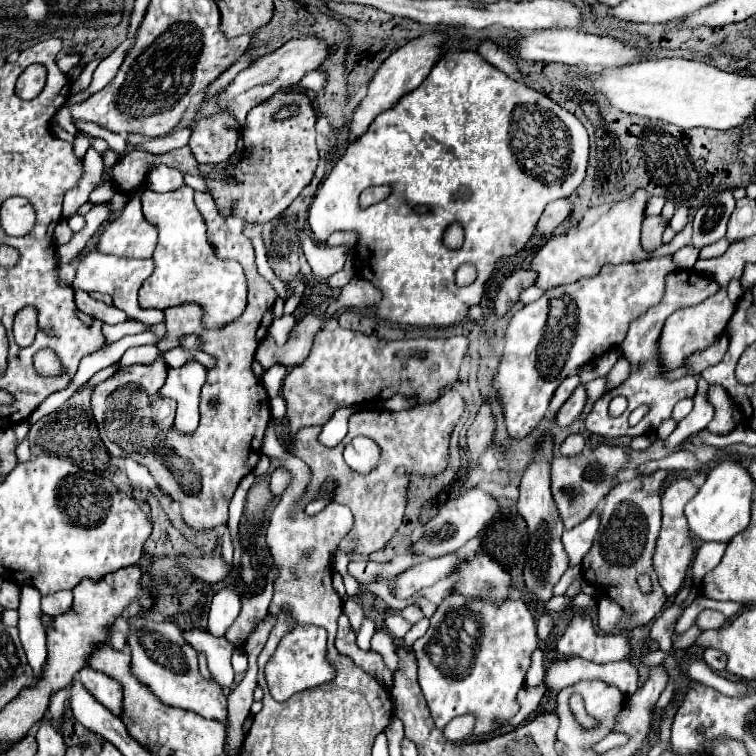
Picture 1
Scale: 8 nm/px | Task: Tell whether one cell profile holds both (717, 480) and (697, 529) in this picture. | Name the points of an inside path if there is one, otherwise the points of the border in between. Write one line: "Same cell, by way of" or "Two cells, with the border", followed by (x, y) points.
Same cell, by way of (723, 491)

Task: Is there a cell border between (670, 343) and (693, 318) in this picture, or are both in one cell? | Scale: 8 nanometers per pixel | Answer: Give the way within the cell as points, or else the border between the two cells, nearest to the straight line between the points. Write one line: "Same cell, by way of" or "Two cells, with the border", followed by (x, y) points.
Same cell, by way of (678, 333)

